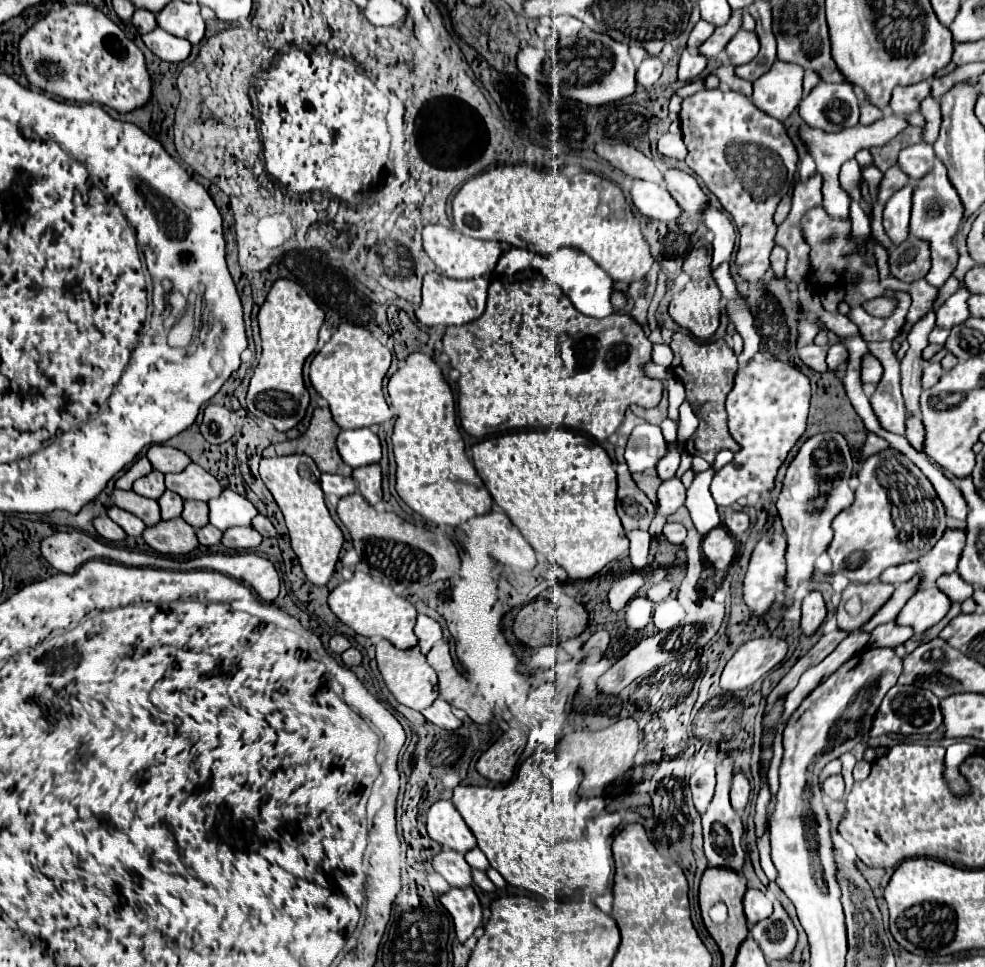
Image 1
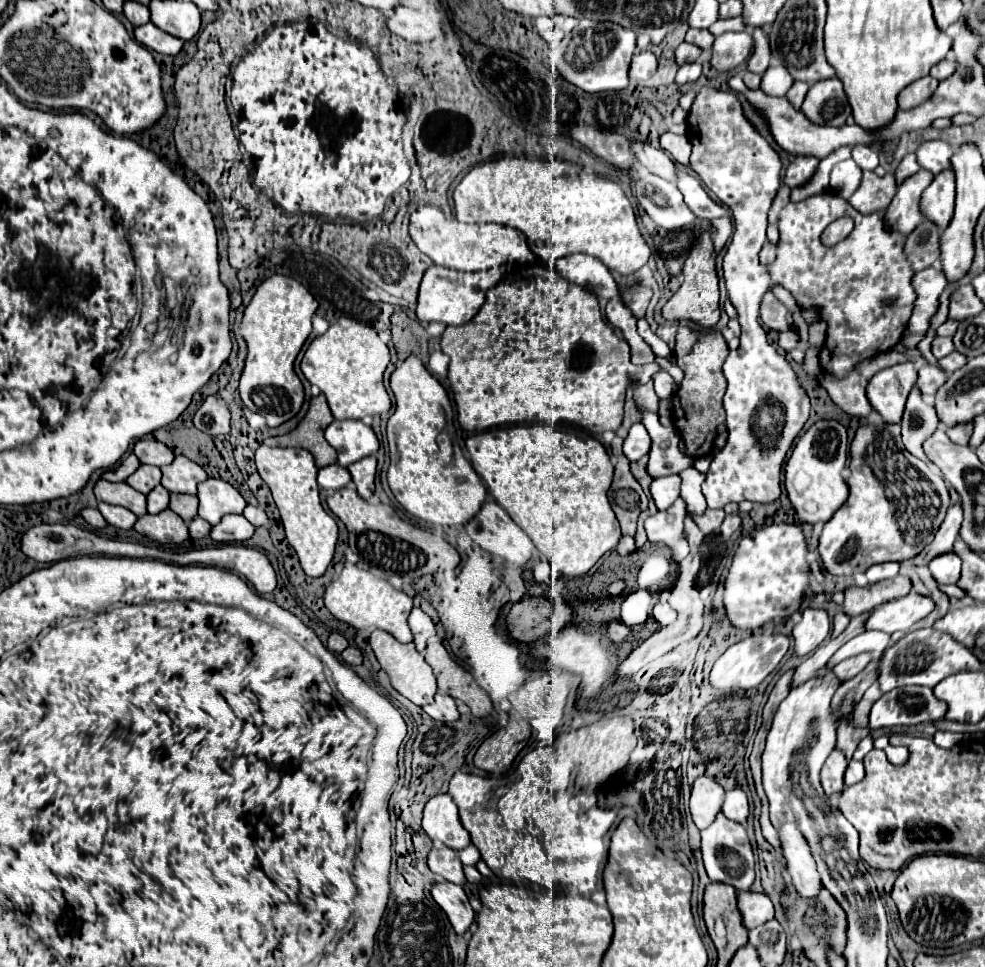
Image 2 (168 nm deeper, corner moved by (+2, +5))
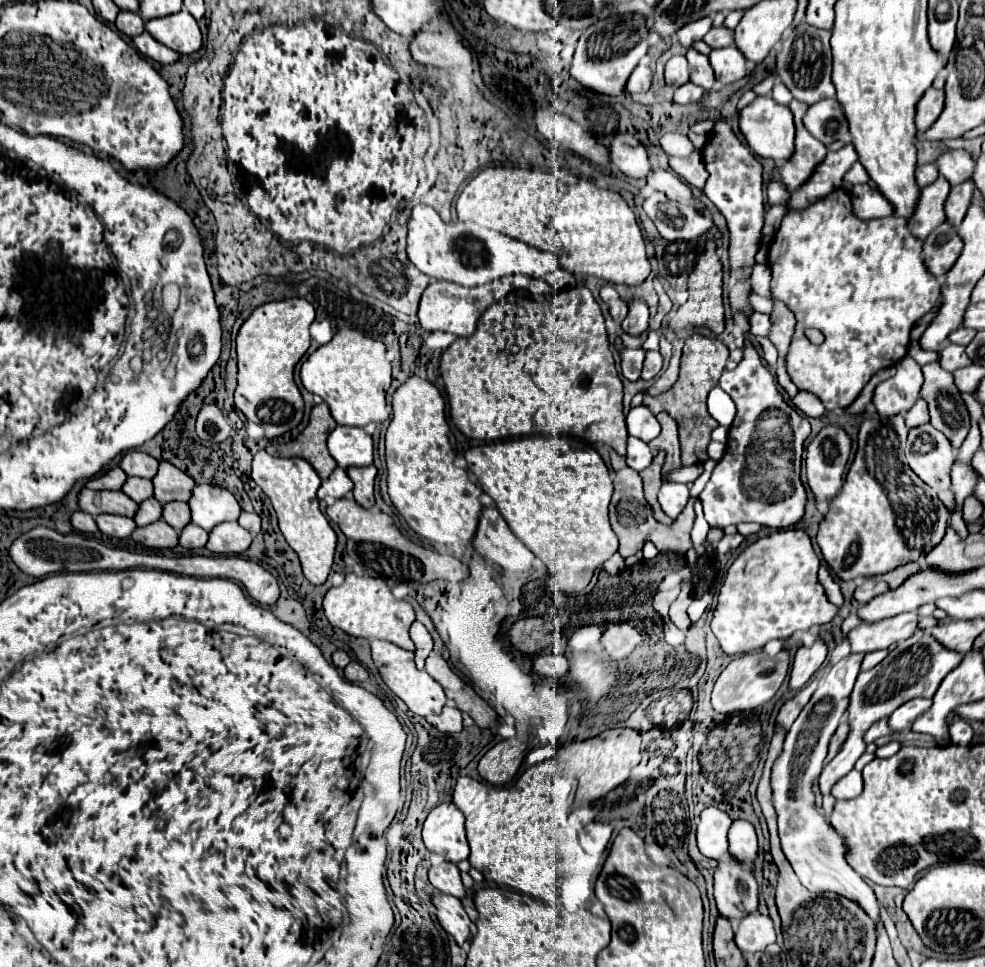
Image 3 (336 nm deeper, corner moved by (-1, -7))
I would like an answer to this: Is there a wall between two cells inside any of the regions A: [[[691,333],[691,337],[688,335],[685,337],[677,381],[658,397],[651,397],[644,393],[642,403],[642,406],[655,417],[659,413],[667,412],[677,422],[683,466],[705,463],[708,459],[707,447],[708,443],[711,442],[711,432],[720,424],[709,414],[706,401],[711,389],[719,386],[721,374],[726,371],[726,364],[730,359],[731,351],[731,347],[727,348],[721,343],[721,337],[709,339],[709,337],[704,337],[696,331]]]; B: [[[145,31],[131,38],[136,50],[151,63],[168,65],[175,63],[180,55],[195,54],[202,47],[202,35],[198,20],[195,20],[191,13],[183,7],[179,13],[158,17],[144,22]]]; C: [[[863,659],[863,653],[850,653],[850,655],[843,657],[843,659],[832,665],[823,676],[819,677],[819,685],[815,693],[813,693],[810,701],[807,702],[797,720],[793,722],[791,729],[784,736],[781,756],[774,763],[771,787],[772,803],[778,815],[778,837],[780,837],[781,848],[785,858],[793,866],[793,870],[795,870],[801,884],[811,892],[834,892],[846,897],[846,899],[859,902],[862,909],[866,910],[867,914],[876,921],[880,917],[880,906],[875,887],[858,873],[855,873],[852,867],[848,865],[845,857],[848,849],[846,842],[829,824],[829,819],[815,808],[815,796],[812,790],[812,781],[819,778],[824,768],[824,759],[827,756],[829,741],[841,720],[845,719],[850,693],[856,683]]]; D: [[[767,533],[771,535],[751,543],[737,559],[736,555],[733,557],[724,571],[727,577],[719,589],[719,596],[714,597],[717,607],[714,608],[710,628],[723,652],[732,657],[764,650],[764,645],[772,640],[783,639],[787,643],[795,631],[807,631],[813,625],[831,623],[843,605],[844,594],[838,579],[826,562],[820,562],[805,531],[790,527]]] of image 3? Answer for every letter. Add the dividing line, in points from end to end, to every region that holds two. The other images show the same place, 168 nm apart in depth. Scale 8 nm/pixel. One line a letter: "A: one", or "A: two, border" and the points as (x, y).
A: one
B: two, border (145, 30), (160, 43), (172, 48), (179, 55)
C: one
D: two, border (821, 563), (817, 571), (818, 582), (824, 589), (828, 600), (839, 607)

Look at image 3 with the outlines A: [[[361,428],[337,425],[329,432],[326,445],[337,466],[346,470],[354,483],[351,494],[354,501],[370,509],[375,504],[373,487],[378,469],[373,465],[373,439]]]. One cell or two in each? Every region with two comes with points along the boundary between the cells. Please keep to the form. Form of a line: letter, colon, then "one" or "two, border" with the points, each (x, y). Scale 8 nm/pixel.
A: two, border (372, 464), (352, 466), (345, 469)

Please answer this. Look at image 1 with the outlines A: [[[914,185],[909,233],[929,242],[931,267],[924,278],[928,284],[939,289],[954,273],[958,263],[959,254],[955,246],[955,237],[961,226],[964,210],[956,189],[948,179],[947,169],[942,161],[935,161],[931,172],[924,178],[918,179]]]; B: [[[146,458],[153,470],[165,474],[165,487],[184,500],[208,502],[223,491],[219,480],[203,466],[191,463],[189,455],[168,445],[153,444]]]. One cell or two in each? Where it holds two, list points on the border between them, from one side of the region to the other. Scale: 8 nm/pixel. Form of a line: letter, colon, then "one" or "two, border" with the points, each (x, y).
A: one
B: two, border (191, 463), (188, 463), (180, 471), (165, 474)

